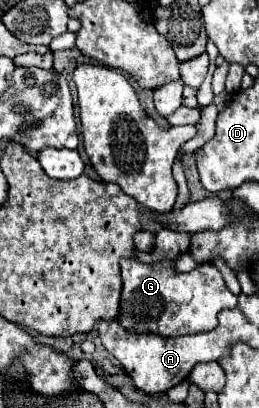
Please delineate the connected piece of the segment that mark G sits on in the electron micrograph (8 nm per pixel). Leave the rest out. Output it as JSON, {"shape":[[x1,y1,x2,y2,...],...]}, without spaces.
{"shape":[[139,257,121,259,123,291,117,323,129,333,155,333,161,337,179,337,203,333,217,327,217,313,233,309,237,297,227,289,215,265,207,265,207,273,193,269,191,273,175,271,175,259,143,263]]}

